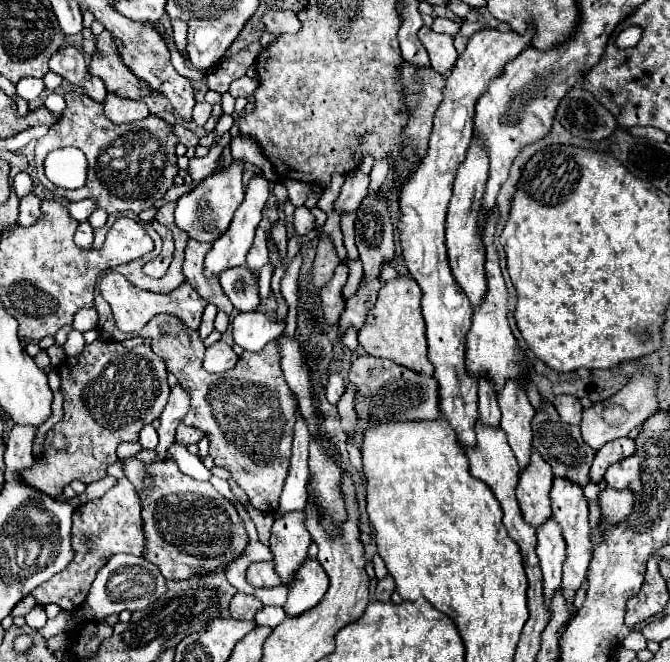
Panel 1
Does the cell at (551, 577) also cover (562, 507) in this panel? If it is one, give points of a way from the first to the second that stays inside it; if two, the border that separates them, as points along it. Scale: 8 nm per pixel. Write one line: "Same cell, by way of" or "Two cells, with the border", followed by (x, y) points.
Two cells, with the border (552, 517), (561, 526), (567, 547), (566, 562), (562, 567), (562, 584), (560, 587)

